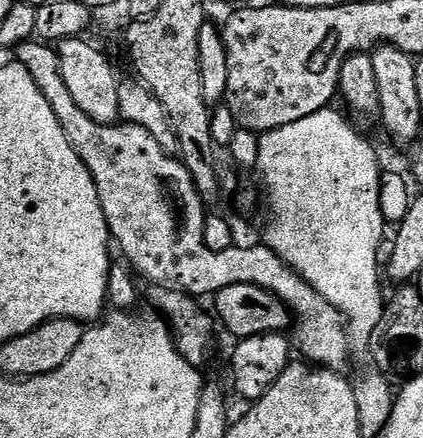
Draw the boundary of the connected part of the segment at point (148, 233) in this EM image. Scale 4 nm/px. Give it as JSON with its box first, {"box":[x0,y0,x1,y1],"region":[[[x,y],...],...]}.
{"box":[17,39,353,372],"region":[[[38,39],[29,40],[17,49],[17,60],[25,66],[25,70],[29,70],[29,74],[33,74],[33,82],[41,86],[41,94],[45,94],[49,106],[53,106],[53,114],[57,114],[61,122],[61,130],[65,130],[65,138],[69,138],[69,146],[77,150],[81,162],[85,162],[89,174],[93,174],[93,182],[101,198],[101,210],[105,214],[105,222],[111,228],[112,241],[117,245],[118,251],[119,248],[123,251],[122,259],[140,277],[143,275],[145,279],[152,280],[150,283],[155,286],[166,284],[178,286],[188,296],[196,298],[214,297],[216,292],[225,290],[225,286],[234,284],[261,286],[263,290],[269,290],[274,296],[281,298],[283,305],[290,310],[292,317],[297,321],[293,328],[293,333],[295,332],[293,340],[298,351],[299,348],[303,351],[302,359],[320,368],[329,368],[332,372],[344,371],[343,367],[351,360],[353,341],[348,333],[347,321],[344,320],[343,313],[334,308],[300,272],[293,271],[271,248],[236,246],[224,252],[209,250],[209,246],[203,241],[205,201],[196,190],[193,178],[182,159],[166,152],[153,134],[139,125],[93,122],[93,118],[89,118],[85,110],[78,108],[73,102],[73,97],[69,95],[65,78],[61,78],[59,73],[59,53],[52,45],[40,42]]]}

